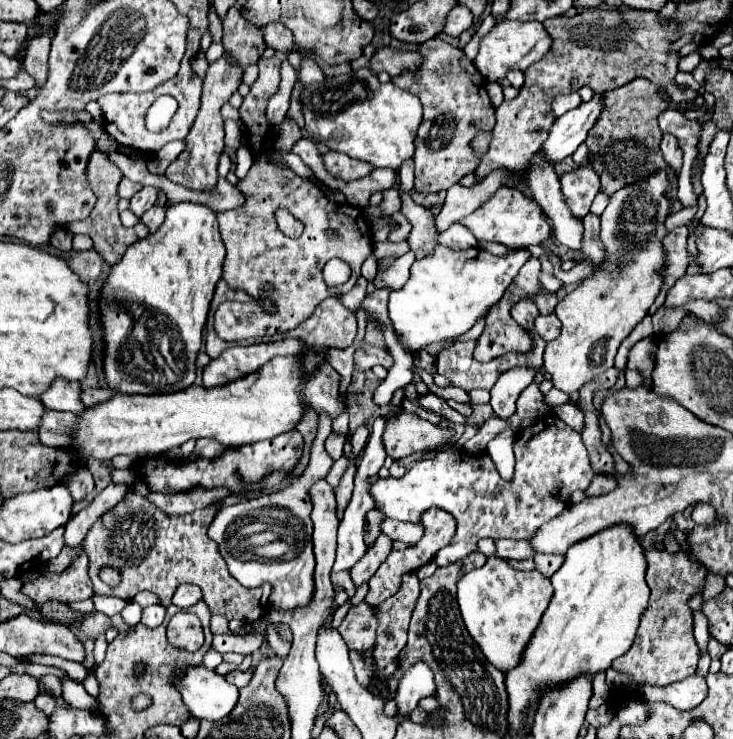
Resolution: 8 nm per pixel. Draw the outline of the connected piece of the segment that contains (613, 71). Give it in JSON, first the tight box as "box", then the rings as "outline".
{"box":[476,9,698,183],"outline":[[[584,9],[574,17],[552,17],[544,21],[544,29],[548,35],[552,35],[552,51],[544,55],[538,63],[528,67],[524,71],[524,85],[520,87],[520,93],[512,101],[504,101],[500,107],[496,107],[496,127],[492,131],[492,143],[488,153],[482,157],[482,163],[476,169],[476,183],[484,179],[484,175],[490,175],[494,169],[504,169],[512,175],[522,175],[530,169],[530,157],[536,153],[544,139],[548,137],[550,129],[550,101],[556,95],[566,95],[572,91],[578,91],[580,87],[590,87],[594,93],[606,93],[610,89],[622,87],[624,83],[630,83],[632,79],[648,79],[650,83],[658,85],[664,89],[674,105],[680,103],[694,103],[694,97],[698,93],[691,88],[681,88],[674,77],[678,71],[678,53],[668,53],[668,35],[676,31],[676,23],[670,25],[660,25],[656,13],[652,11],[634,11],[626,9],[624,13],[614,11],[614,9]]]}

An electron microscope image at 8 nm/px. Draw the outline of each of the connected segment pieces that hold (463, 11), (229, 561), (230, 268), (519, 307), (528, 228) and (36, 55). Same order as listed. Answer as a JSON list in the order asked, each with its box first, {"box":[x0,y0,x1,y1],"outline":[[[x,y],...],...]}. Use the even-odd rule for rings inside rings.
[{"box":[442,5,472,37],"outline":[[[456,5],[450,13],[448,13],[448,19],[444,23],[444,29],[442,33],[450,35],[450,37],[458,37],[462,31],[466,31],[468,27],[472,25],[472,13],[470,9],[462,7],[462,5]]]},{"box":[208,413,332,609],"outline":[[[320,413],[318,435],[312,443],[312,457],[306,471],[290,487],[278,493],[242,499],[236,505],[220,509],[208,529],[208,537],[218,543],[220,553],[224,555],[224,561],[228,565],[228,571],[240,585],[244,587],[260,587],[262,583],[272,585],[272,595],[270,595],[272,609],[294,609],[296,605],[306,605],[312,599],[312,587],[314,587],[312,571],[316,561],[312,555],[310,487],[312,483],[324,479],[332,467],[332,459],[324,449],[324,441],[330,433],[332,433],[332,419]],[[264,531],[272,531],[274,541],[268,545],[252,543],[254,535]]]},{"box":[214,57,372,341],"outline":[[[278,57],[260,59],[258,67],[260,67],[260,75],[258,75],[256,83],[252,85],[250,95],[244,97],[244,101],[240,105],[240,117],[242,117],[244,127],[248,129],[248,143],[250,143],[250,149],[256,157],[248,175],[238,183],[238,189],[244,193],[246,203],[238,209],[218,212],[217,220],[220,235],[226,248],[224,260],[224,279],[226,279],[226,283],[232,285],[232,287],[248,291],[256,301],[264,301],[264,299],[272,301],[276,311],[268,311],[260,303],[243,304],[237,301],[225,301],[218,307],[216,317],[214,317],[214,329],[216,329],[218,337],[222,337],[224,341],[244,341],[244,339],[250,339],[250,337],[272,337],[274,333],[286,333],[286,331],[294,329],[296,325],[300,325],[302,321],[306,321],[312,315],[312,311],[318,307],[320,301],[324,301],[326,297],[342,295],[342,293],[350,291],[356,285],[356,279],[360,277],[362,263],[372,253],[372,233],[370,233],[364,209],[352,207],[348,203],[340,205],[340,203],[334,203],[334,201],[326,199],[326,195],[314,183],[298,177],[290,167],[280,165],[280,163],[272,163],[272,159],[268,159],[268,151],[272,151],[272,127],[266,121],[266,103],[278,91],[278,85],[280,85],[280,59]],[[278,207],[288,209],[298,221],[302,221],[304,233],[298,239],[288,239],[286,235],[280,233],[280,229],[276,225],[276,219],[274,219],[274,211]],[[332,257],[340,257],[342,261],[350,263],[350,267],[352,267],[350,281],[340,285],[340,287],[328,287],[324,283],[324,277],[322,277],[322,267]],[[266,285],[272,285],[272,291],[264,291]]]},{"box":[510,299,540,331],"outline":[[[528,299],[518,301],[518,303],[512,307],[510,313],[512,313],[512,317],[514,317],[522,327],[526,327],[526,329],[530,329],[530,331],[534,331],[534,319],[540,315],[536,303],[534,303],[534,301],[528,301]]]},{"box":[460,187,550,249],"outline":[[[500,187],[486,203],[482,203],[472,215],[460,221],[478,241],[496,241],[512,249],[524,249],[528,245],[538,245],[550,237],[550,225],[538,203],[528,201],[520,191]]]},{"box":[22,33,50,100],"outline":[[[44,33],[28,43],[28,49],[24,55],[24,69],[36,79],[36,87],[23,91],[22,96],[32,100],[44,85],[48,77],[48,53],[50,53],[50,33]]]}]

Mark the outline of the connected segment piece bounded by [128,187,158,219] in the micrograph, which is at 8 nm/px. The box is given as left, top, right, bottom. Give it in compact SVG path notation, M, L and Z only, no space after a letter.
M144 187L142 191L138 191L132 201L130 201L130 211L140 219L140 215L144 215L146 209L150 209L154 203L156 203L156 189L154 187Z

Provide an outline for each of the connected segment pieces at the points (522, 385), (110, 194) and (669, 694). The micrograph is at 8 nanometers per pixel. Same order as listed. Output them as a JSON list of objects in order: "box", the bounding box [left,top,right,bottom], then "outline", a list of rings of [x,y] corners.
[{"box":[490,367,540,419],"outline":[[[514,367],[500,375],[498,383],[490,391],[492,399],[490,405],[500,419],[510,419],[516,413],[516,399],[518,395],[532,383],[536,374],[540,371],[538,368]]]},{"box":[68,151,148,265],"outline":[[[94,151],[92,157],[90,157],[90,163],[86,167],[86,173],[88,173],[88,181],[90,185],[94,187],[96,191],[96,197],[98,197],[98,203],[92,211],[92,215],[86,219],[86,221],[76,221],[72,225],[68,225],[68,231],[70,233],[84,233],[84,235],[90,235],[92,241],[94,241],[94,249],[104,257],[106,263],[114,265],[122,259],[124,251],[136,243],[138,239],[144,239],[148,235],[148,227],[132,227],[132,229],[126,229],[122,223],[120,223],[120,217],[118,217],[118,183],[122,181],[122,171],[108,161],[108,157],[102,153],[102,151]]]},{"box":[640,675,708,711],"outline":[[[692,675],[692,677],[686,677],[686,679],[678,681],[678,683],[672,683],[668,687],[664,687],[664,689],[644,685],[640,689],[640,693],[648,701],[666,701],[678,711],[690,711],[690,709],[698,707],[706,699],[708,685],[706,685],[704,677]]]}]

